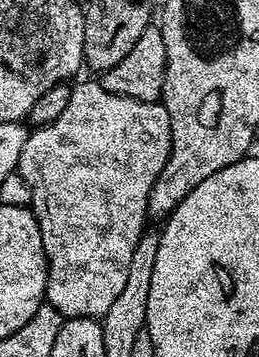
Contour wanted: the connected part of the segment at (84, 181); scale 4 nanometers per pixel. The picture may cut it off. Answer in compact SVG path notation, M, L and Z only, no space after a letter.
M95 80L95 82L83 82L80 86L77 84L71 86L71 95L69 96L69 105L61 111L61 116L57 116L57 120L53 120L53 124L48 126L40 126L32 129L25 140L25 148L21 148L21 156L19 157L19 165L17 173L23 177L29 184L31 189L31 204L30 209L35 214L37 224L41 228L41 244L45 244L45 256L47 257L47 293L45 295L46 301L53 308L57 308L57 312L62 314L64 319L69 318L98 318L102 319L105 312L109 312L111 307L117 301L117 295L125 289L125 280L129 276L129 264L133 264L133 248L137 248L137 240L141 240L141 236L145 233L146 222L149 222L149 215L147 213L147 201L149 200L149 192L153 188L153 184L157 184L157 176L161 176L161 172L165 168L165 164L171 155L171 125L169 124L169 112L163 107L162 101L157 102L142 102L141 100L133 100L126 98L120 94L114 94L104 88L102 81Z

